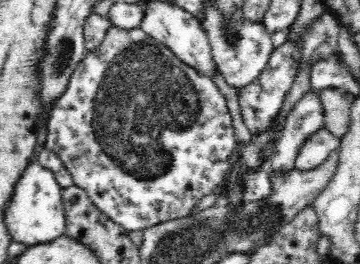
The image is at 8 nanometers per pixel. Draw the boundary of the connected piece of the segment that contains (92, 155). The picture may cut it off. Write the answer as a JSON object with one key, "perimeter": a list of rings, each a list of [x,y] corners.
{"perimeter":[[[111,26],[102,45],[88,53],[78,64],[78,67],[72,71],[64,93],[55,99],[48,112],[45,147],[55,151],[60,156],[63,167],[72,174],[74,183],[86,191],[96,207],[129,232],[143,231],[147,227],[188,216],[203,197],[210,195],[218,187],[218,183],[224,181],[228,167],[230,167],[228,159],[230,159],[234,145],[236,145],[236,139],[233,136],[232,116],[226,105],[226,98],[214,84],[212,76],[207,75],[207,72],[199,71],[192,64],[184,63],[166,45],[157,39],[150,38],[140,28],[125,30]]]}

